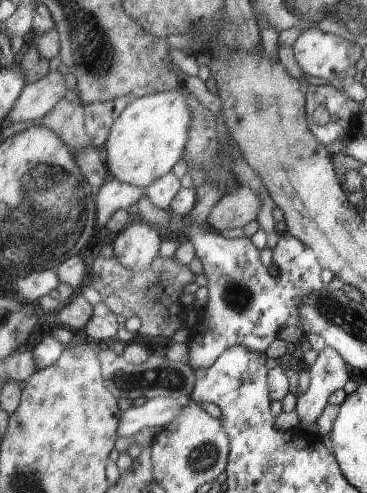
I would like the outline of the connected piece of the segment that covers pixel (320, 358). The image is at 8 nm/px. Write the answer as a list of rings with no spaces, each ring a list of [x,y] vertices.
[[[327,346],[325,351],[317,355],[317,359],[310,367],[311,383],[307,393],[297,397],[296,412],[301,417],[301,423],[309,425],[315,423],[323,409],[329,405],[329,397],[343,389],[345,383],[351,379],[351,367],[347,361],[333,347]]]

